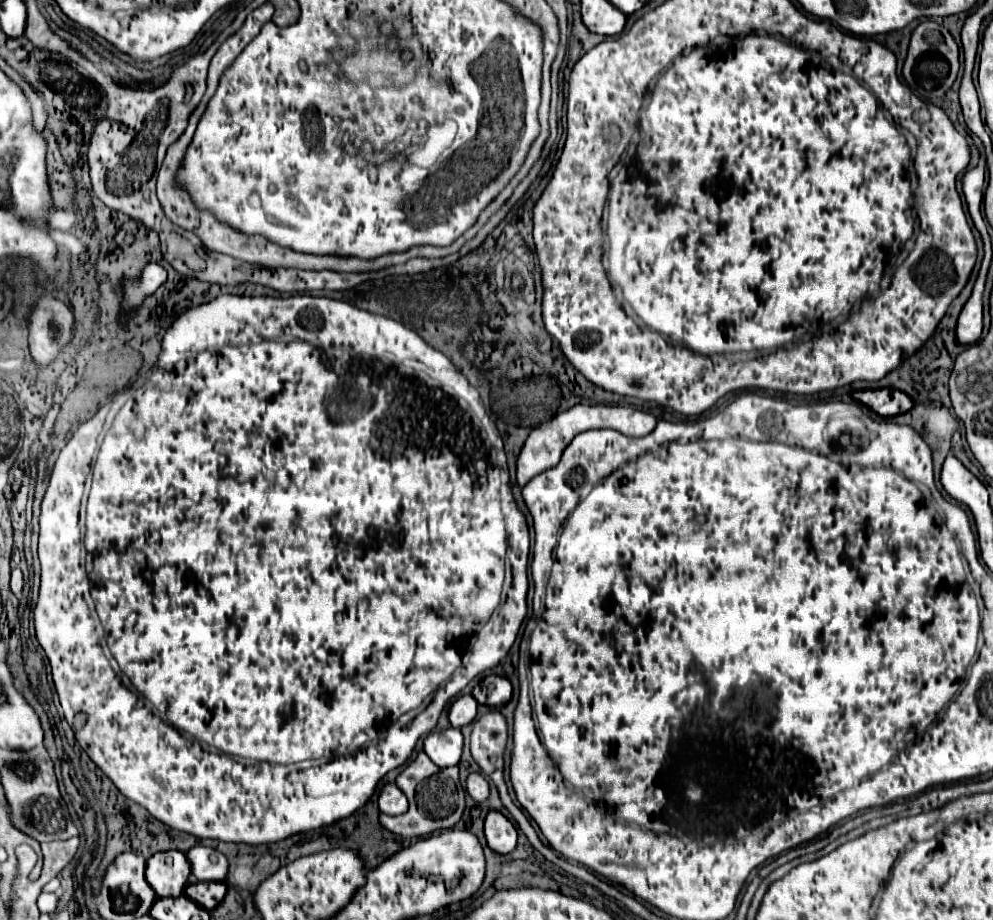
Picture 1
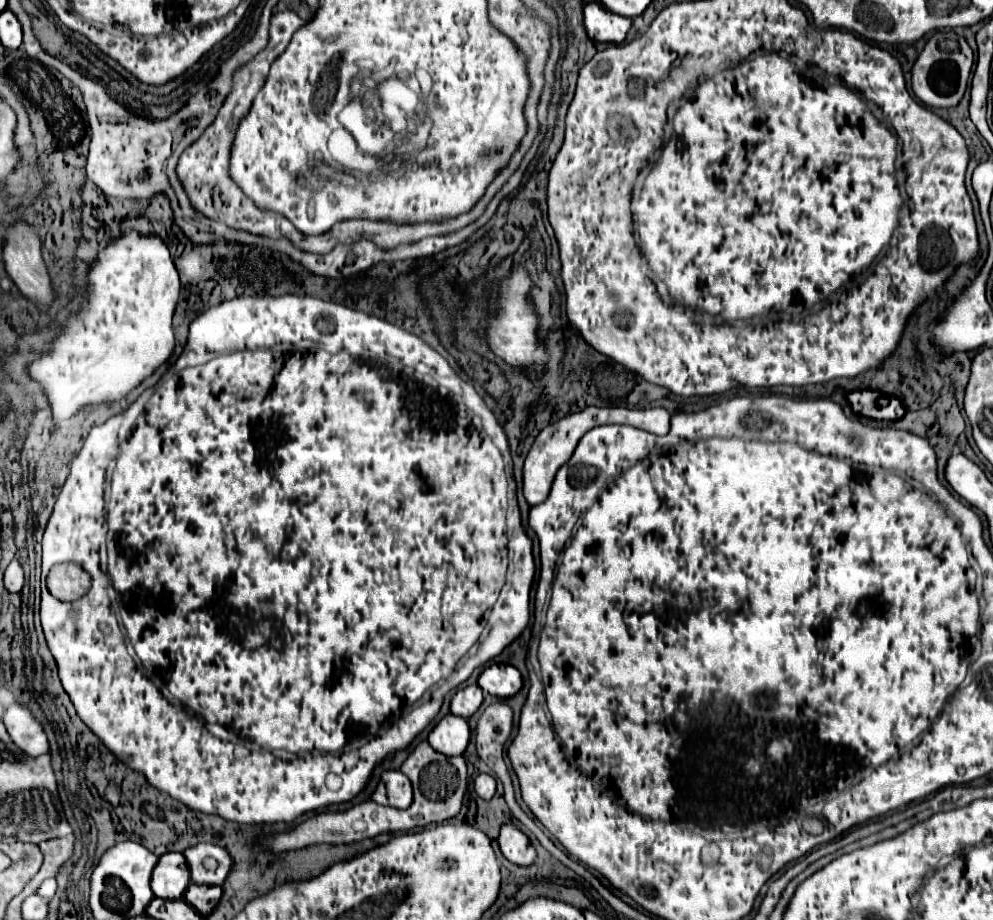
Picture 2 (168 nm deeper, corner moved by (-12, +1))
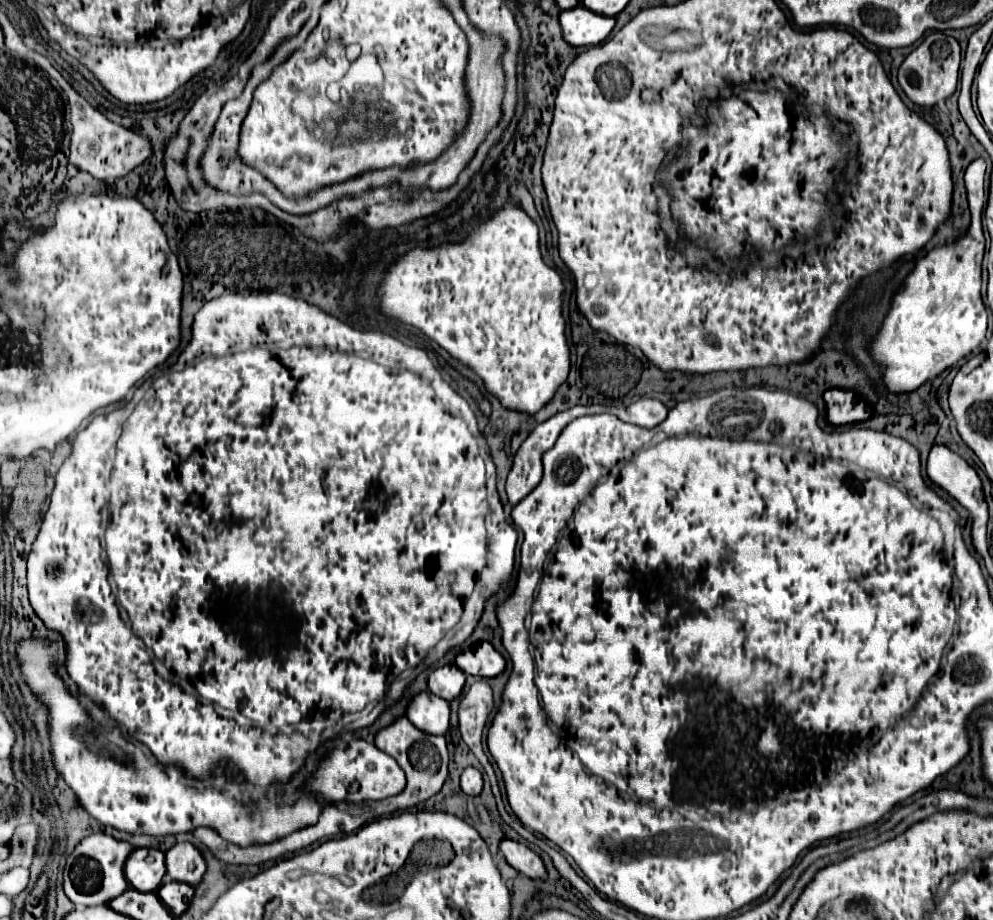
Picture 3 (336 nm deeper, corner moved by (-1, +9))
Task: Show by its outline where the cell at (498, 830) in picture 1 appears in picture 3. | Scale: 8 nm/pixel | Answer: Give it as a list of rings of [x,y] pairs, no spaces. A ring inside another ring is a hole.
[[[502,840],[500,850],[504,852],[508,864],[512,868],[516,868],[518,872],[522,872],[524,876],[528,876],[532,880],[546,880],[548,878],[542,858],[536,852],[532,852],[530,848],[526,848],[524,844],[518,844],[512,840]]]

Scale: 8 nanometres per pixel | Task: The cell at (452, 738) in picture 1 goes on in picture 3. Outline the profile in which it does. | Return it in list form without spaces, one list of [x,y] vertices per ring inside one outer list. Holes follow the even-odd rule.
[[[420,692],[416,694],[408,708],[406,708],[408,720],[428,734],[446,734],[450,722],[450,706],[444,698],[432,694],[432,692]]]

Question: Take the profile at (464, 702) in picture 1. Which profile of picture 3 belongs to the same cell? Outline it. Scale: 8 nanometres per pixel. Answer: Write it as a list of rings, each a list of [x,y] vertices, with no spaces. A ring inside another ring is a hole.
[[[446,664],[442,668],[436,668],[428,676],[428,688],[432,694],[442,696],[444,700],[454,700],[464,690],[464,672],[456,668],[454,664]]]

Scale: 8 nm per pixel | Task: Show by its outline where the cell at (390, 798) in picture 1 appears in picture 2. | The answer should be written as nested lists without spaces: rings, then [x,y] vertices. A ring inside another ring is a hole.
[[[386,770],[371,799],[377,804],[393,806],[393,808],[409,808],[413,802],[411,782],[399,770]]]

